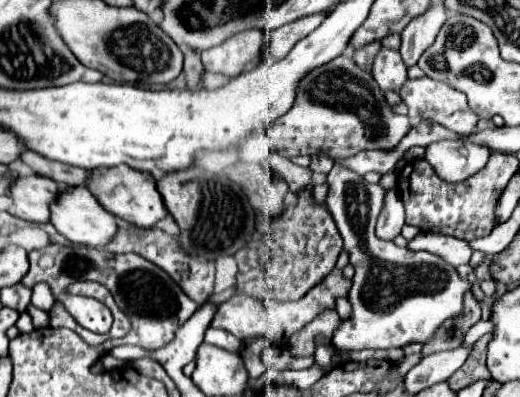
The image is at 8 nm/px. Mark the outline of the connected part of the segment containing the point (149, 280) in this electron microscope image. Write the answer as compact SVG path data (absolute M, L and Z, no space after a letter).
M50 244L46 248L40 250L32 250L28 254L30 258L30 270L28 274L22 278L22 284L28 288L34 288L38 282L46 282L50 288L56 286L68 286L68 282L76 282L76 280L94 280L100 282L102 286L106 286L114 298L120 298L120 308L126 314L132 314L132 330L130 334L150 334L150 336L124 336L124 338L110 338L106 342L112 342L112 346L120 346L120 344L134 344L140 346L144 350L158 350L164 348L166 344L166 336L174 336L178 332L178 328L196 312L198 304L192 298L186 298L186 294L182 294L182 288L158 266L154 266L152 262L146 262L146 258L138 256L138 254L110 254L106 250L96 250L96 248L76 248L76 246L62 246L62 244Z

